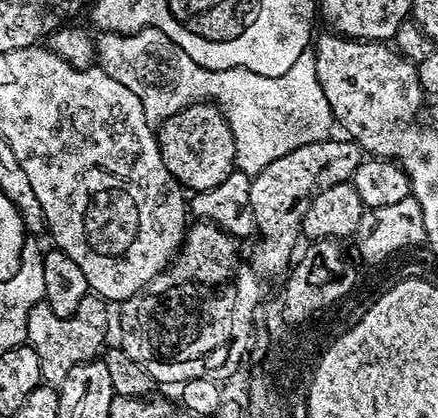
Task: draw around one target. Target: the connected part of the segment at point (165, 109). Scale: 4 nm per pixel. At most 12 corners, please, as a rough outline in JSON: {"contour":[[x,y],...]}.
{"contour":[[162,32],[101,33],[95,61],[159,124],[226,115],[257,174],[334,119],[305,52],[290,72],[196,66]]}

